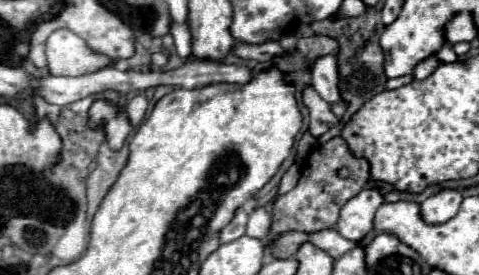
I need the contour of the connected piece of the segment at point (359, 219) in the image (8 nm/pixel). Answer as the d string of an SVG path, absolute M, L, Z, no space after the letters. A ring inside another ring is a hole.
M369 187L351 197L339 213L337 231L351 241L361 241L373 229L373 217L379 205L383 203L383 195L379 187Z

